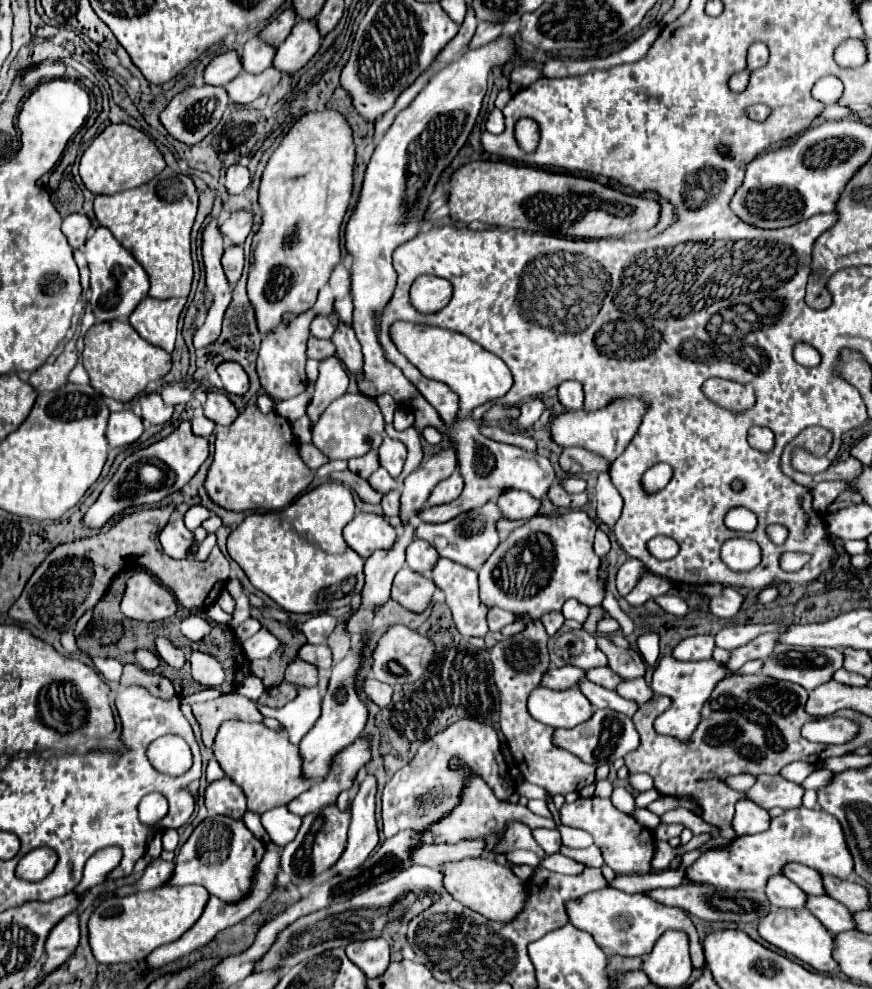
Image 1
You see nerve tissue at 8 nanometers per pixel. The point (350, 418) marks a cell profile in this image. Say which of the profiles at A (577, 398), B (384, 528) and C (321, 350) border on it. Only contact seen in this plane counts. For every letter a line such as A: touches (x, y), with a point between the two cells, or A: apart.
A: apart
B: apart
C: apart

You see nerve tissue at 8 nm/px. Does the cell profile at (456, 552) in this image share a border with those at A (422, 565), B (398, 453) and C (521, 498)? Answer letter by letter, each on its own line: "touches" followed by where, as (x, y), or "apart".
A: touches (429, 544)
B: apart
C: touches (499, 508)

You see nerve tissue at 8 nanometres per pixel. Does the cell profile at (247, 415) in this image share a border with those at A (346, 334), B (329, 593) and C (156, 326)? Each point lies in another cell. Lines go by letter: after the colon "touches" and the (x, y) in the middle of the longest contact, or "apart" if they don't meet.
A: apart
B: touches (277, 510)
C: apart

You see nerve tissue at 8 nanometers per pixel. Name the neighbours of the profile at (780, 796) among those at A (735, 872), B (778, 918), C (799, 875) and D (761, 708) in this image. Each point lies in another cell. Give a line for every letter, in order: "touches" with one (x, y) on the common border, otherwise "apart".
A: touches (792, 808)
B: apart
C: apart
D: touches (768, 774)

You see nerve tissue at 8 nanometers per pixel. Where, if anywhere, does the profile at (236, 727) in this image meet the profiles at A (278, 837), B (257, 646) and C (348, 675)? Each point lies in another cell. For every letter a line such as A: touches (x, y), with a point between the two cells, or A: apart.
A: touches (272, 808)
B: apart
C: touches (301, 766)

